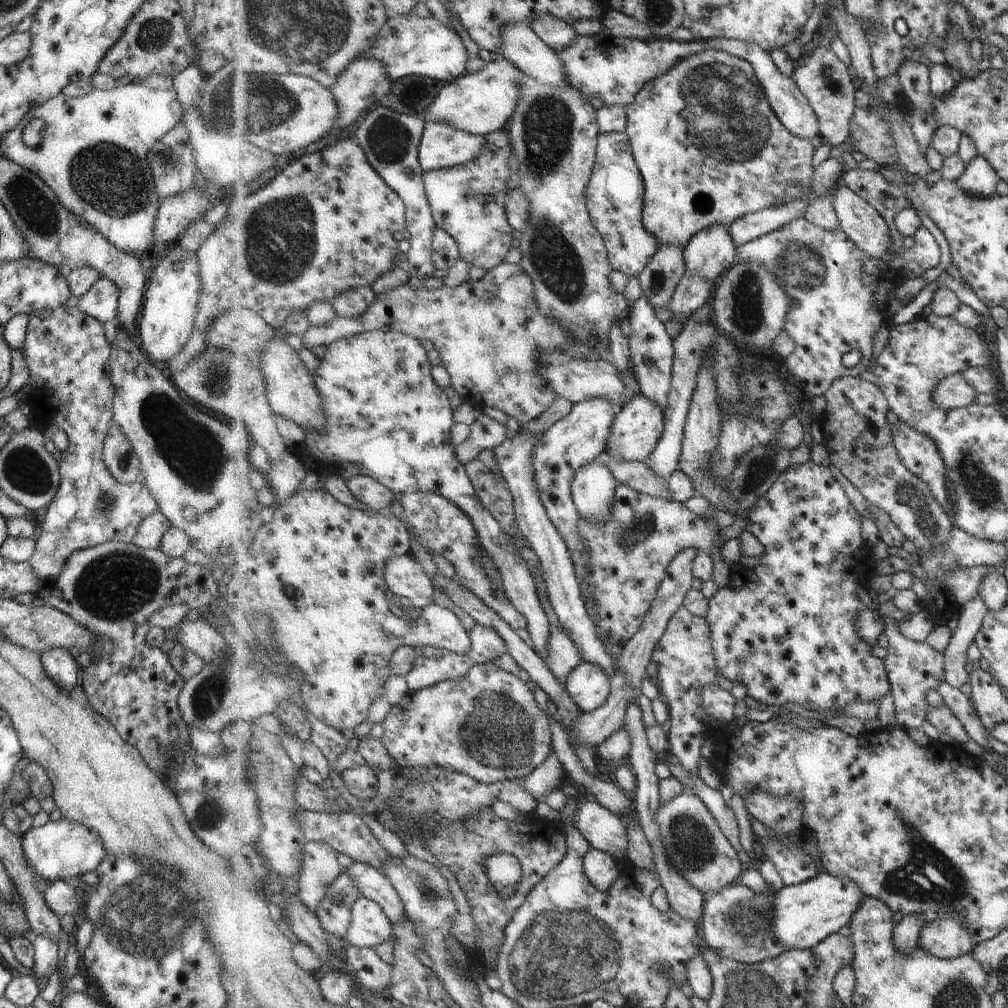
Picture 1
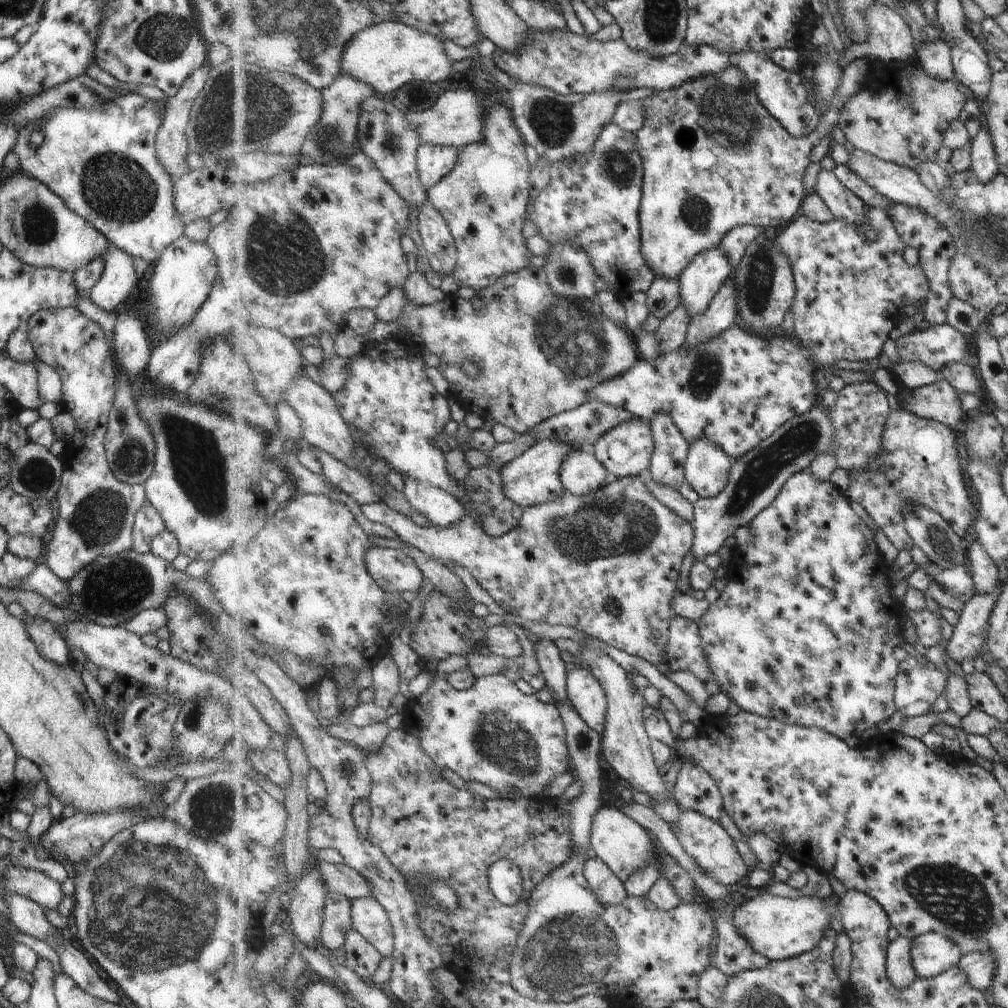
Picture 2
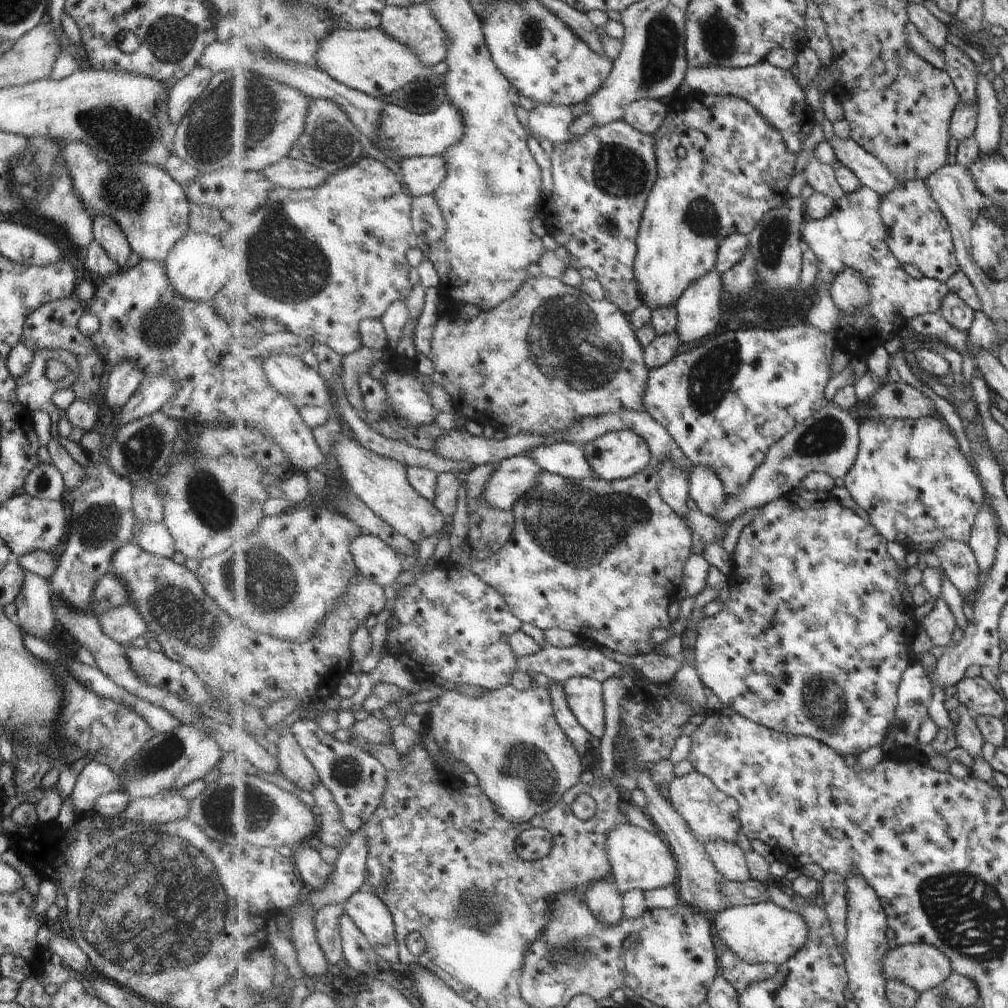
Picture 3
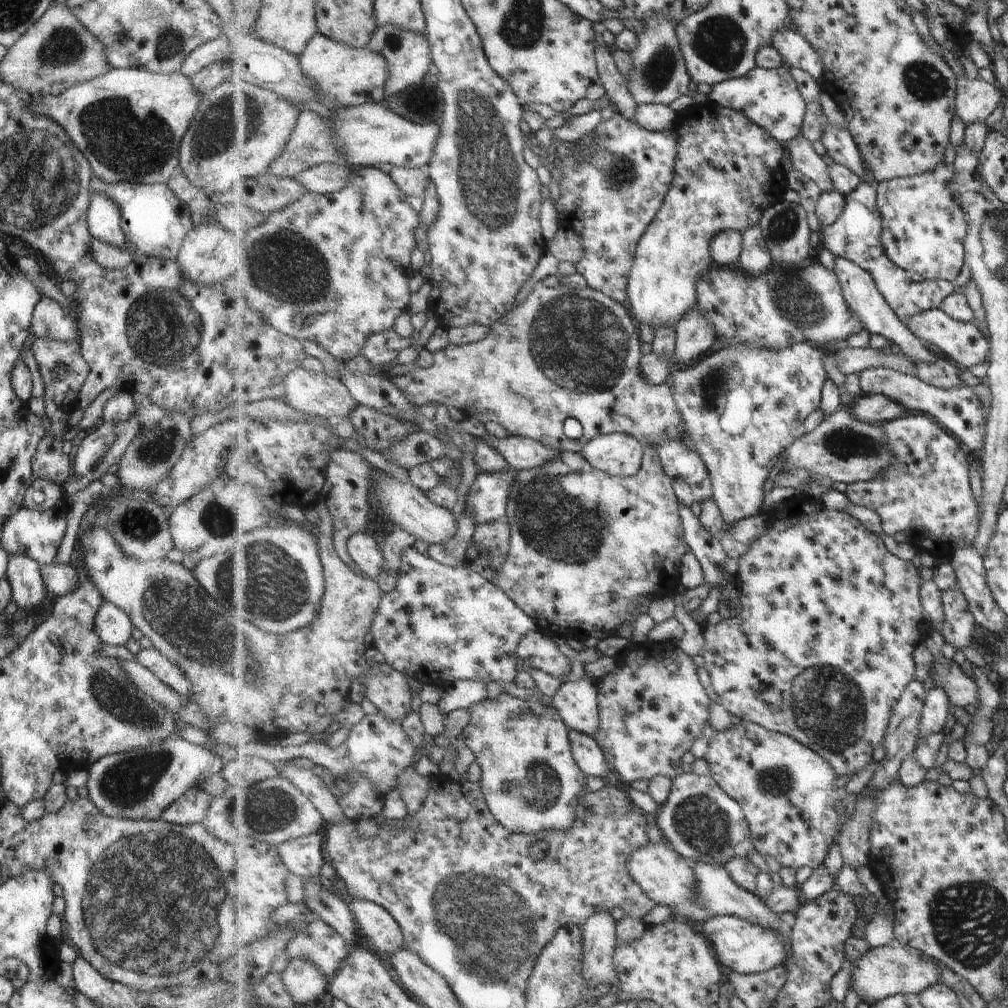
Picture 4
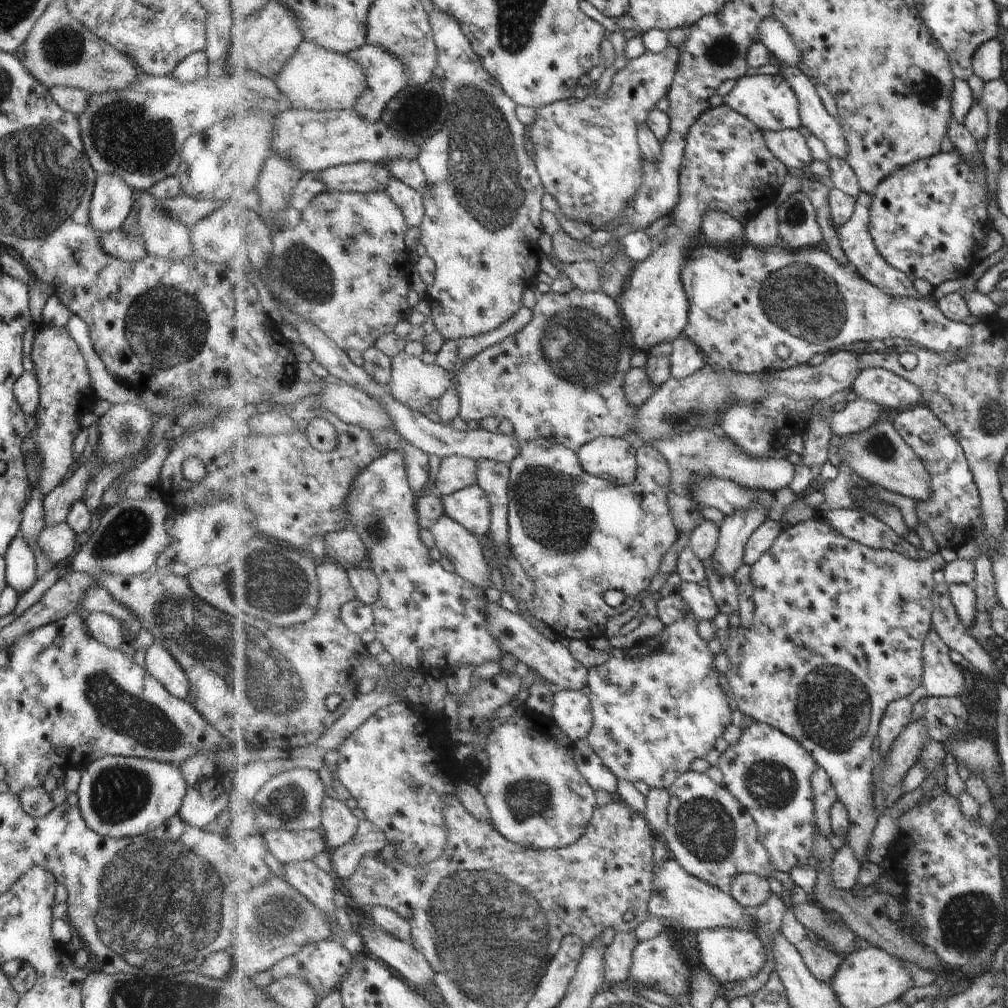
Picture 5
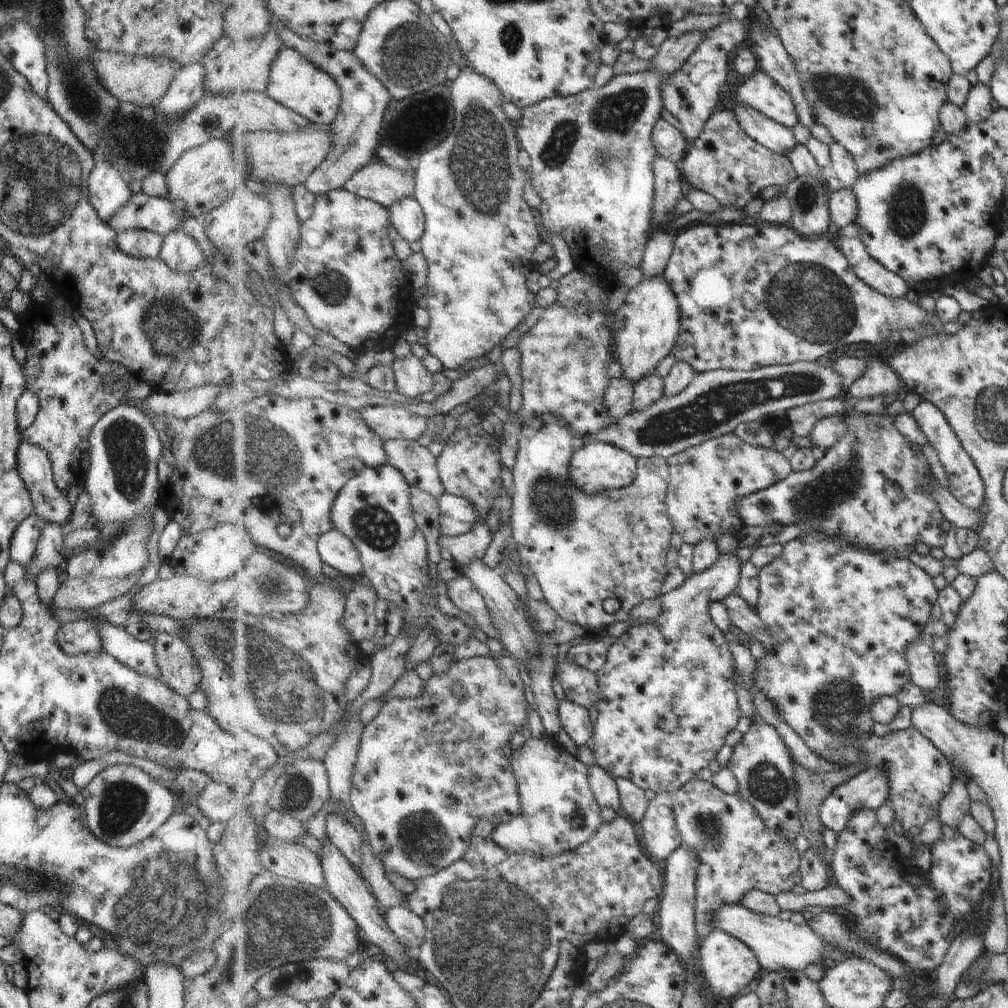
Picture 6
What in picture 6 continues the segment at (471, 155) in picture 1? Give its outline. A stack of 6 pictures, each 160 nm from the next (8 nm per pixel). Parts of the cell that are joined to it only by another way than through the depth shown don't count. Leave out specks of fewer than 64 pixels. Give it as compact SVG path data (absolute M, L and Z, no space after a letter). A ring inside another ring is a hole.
M415 197L396 202L390 208L390 220L399 236L409 244L425 236L425 214Z

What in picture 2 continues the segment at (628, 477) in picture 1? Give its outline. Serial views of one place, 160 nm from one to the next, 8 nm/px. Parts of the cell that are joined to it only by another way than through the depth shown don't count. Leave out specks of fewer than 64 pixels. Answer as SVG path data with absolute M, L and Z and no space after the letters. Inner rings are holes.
M644 470L640 474L640 477L645 481L645 484L649 487L649 490L662 502L665 506L668 506L673 512L681 515L687 522L694 523L694 503L689 502L681 496L681 492L674 488L661 485L657 482L650 470Z

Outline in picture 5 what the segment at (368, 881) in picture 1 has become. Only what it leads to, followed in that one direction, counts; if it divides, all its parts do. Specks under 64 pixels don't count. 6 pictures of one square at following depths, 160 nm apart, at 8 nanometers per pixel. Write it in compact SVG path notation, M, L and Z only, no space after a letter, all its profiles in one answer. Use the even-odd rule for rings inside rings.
M269 829L263 834L267 848L281 864L313 860L325 851L327 844L318 831Z

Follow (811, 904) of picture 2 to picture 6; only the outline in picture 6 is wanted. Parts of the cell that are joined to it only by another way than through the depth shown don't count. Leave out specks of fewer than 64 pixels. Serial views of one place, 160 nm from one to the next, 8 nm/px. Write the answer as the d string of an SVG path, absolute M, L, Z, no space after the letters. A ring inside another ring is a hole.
M715 929L705 939L700 948L700 956L704 978L710 984L712 992L723 997L725 1002L751 989L758 981L763 969L750 946L747 946L740 938L721 929Z

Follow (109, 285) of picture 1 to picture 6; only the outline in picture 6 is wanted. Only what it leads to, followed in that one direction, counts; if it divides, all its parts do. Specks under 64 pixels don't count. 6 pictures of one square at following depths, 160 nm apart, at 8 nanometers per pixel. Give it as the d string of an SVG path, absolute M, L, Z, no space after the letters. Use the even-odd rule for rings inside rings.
M99 160L88 174L87 200L104 223L131 194L120 173L115 165Z

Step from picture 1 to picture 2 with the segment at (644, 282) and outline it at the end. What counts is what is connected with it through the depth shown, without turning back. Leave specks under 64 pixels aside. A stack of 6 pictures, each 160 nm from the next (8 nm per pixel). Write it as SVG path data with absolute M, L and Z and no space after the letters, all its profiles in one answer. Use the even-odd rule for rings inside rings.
M656 277L648 290L648 307L660 321L682 304L679 279Z

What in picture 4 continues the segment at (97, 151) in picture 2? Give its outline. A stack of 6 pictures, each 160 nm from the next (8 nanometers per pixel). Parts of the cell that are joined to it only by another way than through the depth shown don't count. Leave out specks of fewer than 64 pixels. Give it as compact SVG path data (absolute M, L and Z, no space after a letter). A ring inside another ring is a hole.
M92 176L88 189L91 194L101 191L105 193L117 206L120 212L120 229L124 240L135 246L135 254L160 259L176 260L176 256L183 242L183 237L193 226L189 209L171 192L165 183L131 183L119 181L106 183Z

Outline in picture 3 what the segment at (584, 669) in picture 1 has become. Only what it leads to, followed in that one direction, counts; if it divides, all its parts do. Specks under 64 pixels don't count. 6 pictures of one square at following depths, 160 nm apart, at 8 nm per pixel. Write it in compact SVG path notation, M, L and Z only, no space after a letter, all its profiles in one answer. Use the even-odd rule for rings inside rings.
M576 676L563 683L569 708L576 714L581 726L588 730L595 740L605 734L605 702L603 684L597 679Z

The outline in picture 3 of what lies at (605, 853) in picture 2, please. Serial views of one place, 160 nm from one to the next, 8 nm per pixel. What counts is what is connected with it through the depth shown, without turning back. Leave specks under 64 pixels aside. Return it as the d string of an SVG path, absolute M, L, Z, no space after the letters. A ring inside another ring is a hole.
M629 823L618 826L608 837L608 849L612 862L612 877L619 894L624 897L629 891L654 891L676 886L680 876L680 864L671 848L655 833Z

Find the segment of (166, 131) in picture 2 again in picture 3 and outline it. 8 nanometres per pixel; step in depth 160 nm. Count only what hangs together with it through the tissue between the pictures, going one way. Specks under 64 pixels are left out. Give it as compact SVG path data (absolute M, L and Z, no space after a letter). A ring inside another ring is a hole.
M195 66L170 88L163 106L163 112L170 123L179 122L191 103L207 86L211 75L208 68Z

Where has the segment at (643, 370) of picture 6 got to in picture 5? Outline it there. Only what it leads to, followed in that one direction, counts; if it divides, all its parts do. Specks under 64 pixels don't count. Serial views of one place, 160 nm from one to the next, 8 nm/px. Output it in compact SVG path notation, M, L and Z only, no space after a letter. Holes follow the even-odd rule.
M721 104L702 114L695 125L693 134L689 134L689 144L686 148L685 160L680 170L680 201L673 212L671 225L664 228L668 242L659 248L653 248L651 256L638 263L630 276L630 283L621 297L621 310L629 321L633 333L632 345L636 352L641 351L651 356L650 349L662 343L675 342L684 334L690 317L688 294L682 283L681 273L683 263L695 240L702 237L702 218L707 211L717 209L736 219L743 216L746 220L757 216L766 206L773 205L779 188L785 184L787 165L781 162L767 146L760 128L748 116L733 110L729 105Z

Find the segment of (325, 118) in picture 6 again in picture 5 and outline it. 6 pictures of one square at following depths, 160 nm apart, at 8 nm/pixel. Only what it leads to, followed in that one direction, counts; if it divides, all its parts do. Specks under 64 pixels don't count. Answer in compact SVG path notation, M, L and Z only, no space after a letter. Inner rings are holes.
M309 41L299 45L274 81L293 108L317 112L352 110L366 87L366 76L360 64L346 54L328 51Z

